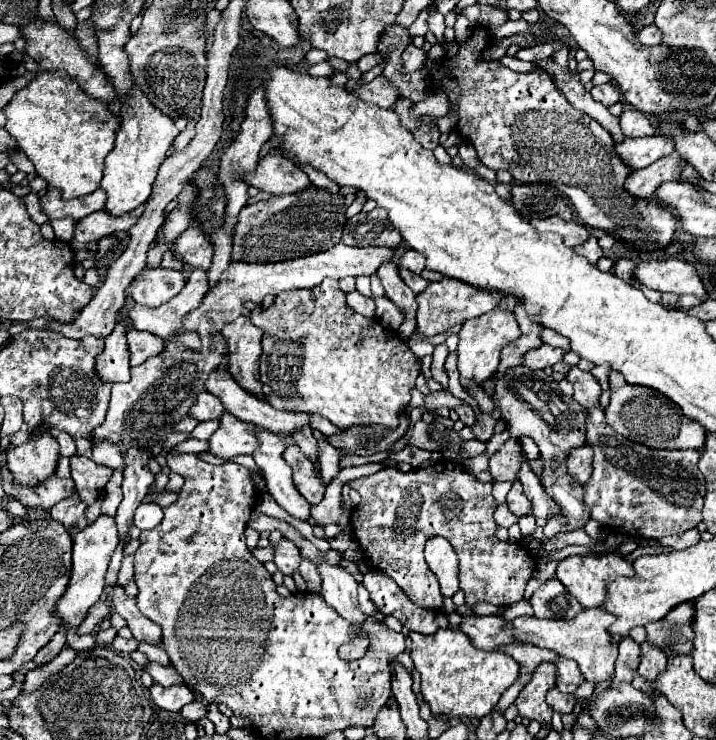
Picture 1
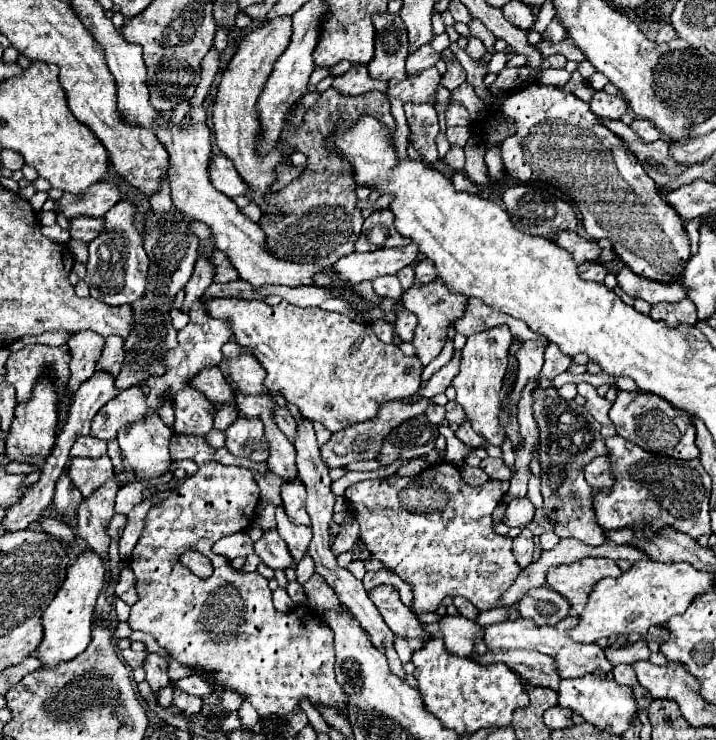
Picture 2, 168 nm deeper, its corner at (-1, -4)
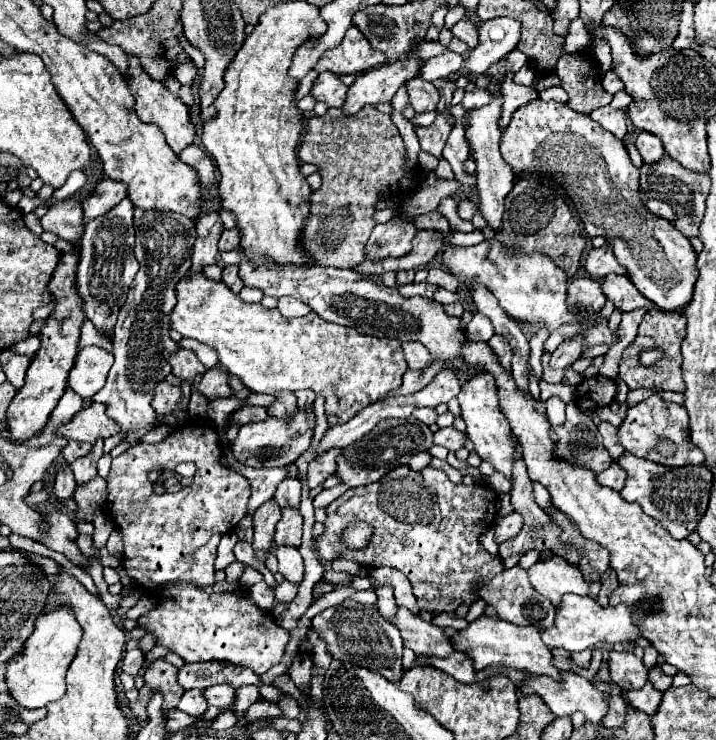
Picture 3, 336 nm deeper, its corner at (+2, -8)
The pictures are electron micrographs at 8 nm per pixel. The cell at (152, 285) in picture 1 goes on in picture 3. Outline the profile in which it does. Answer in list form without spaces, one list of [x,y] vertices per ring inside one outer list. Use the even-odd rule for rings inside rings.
[[[126,197],[114,209],[96,217],[96,221],[86,223],[84,237],[80,241],[80,261],[76,273],[76,291],[82,297],[82,311],[100,331],[110,331],[114,327],[118,309],[138,273],[138,261],[134,257],[134,205]]]

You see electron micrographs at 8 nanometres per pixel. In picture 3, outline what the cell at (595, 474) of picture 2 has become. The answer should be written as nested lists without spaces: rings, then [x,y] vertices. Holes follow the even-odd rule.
[[[612,463],[608,469],[604,469],[602,473],[598,473],[596,479],[598,479],[600,485],[606,485],[606,487],[610,487],[610,489],[620,491],[620,489],[624,487],[626,473],[624,473],[624,469],[622,469],[618,463]]]

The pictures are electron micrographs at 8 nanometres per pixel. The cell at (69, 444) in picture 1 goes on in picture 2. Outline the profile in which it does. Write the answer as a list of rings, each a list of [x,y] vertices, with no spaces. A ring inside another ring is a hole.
[[[91,435],[79,437],[75,441],[75,445],[71,447],[71,459],[73,457],[89,457],[89,459],[95,459],[95,457],[101,457],[103,453],[107,453],[107,443],[95,439]]]

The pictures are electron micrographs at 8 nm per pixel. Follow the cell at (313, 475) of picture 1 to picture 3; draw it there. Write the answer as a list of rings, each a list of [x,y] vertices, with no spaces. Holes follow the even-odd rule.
[[[282,509],[282,519],[276,525],[276,545],[300,545],[302,515],[300,509]]]

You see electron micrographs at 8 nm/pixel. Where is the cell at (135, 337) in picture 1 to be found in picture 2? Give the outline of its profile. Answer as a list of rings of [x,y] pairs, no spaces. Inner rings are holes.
[[[107,337],[103,345],[103,353],[97,359],[95,369],[107,371],[109,375],[115,377],[121,365],[123,365],[123,337]]]

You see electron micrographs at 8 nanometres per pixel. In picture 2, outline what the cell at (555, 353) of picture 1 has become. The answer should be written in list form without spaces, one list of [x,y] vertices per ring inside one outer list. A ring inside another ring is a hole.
[[[551,343],[545,351],[545,365],[543,365],[543,371],[541,371],[541,377],[547,377],[547,379],[553,379],[555,375],[567,371],[571,365],[571,357],[561,353],[559,347],[555,343]]]

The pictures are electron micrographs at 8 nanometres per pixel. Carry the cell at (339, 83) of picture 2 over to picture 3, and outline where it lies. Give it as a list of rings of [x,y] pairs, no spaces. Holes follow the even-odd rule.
[[[320,73],[310,93],[316,97],[316,101],[324,101],[328,107],[342,107],[346,101],[346,91],[348,87],[340,81],[338,75]]]

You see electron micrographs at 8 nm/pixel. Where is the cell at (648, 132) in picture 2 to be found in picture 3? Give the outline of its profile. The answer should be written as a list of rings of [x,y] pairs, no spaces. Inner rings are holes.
[[[642,131],[638,133],[636,137],[636,147],[642,155],[642,159],[646,163],[652,163],[652,161],[658,161],[662,155],[664,155],[664,149],[662,149],[662,141],[654,135],[654,133],[648,133],[648,131]]]

